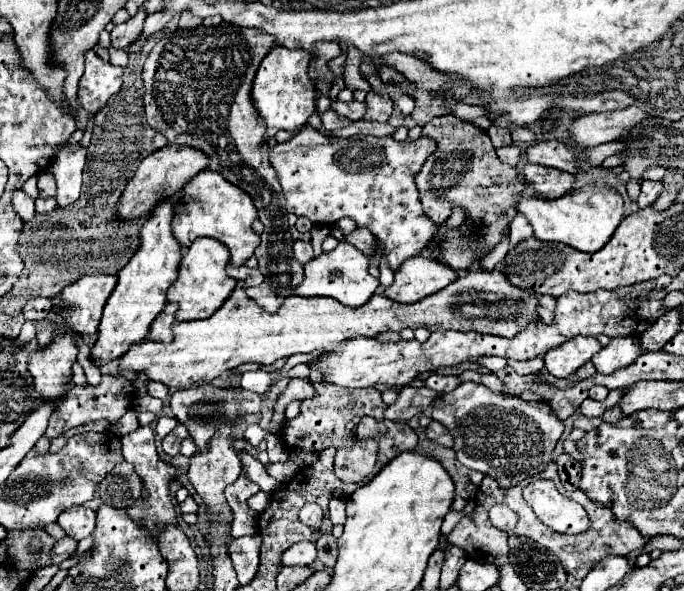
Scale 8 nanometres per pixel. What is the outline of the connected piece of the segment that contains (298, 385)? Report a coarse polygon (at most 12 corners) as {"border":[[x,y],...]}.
{"border":[[290,378],[274,404],[274,426],[286,420],[290,402],[312,398],[314,388],[302,378]]}

